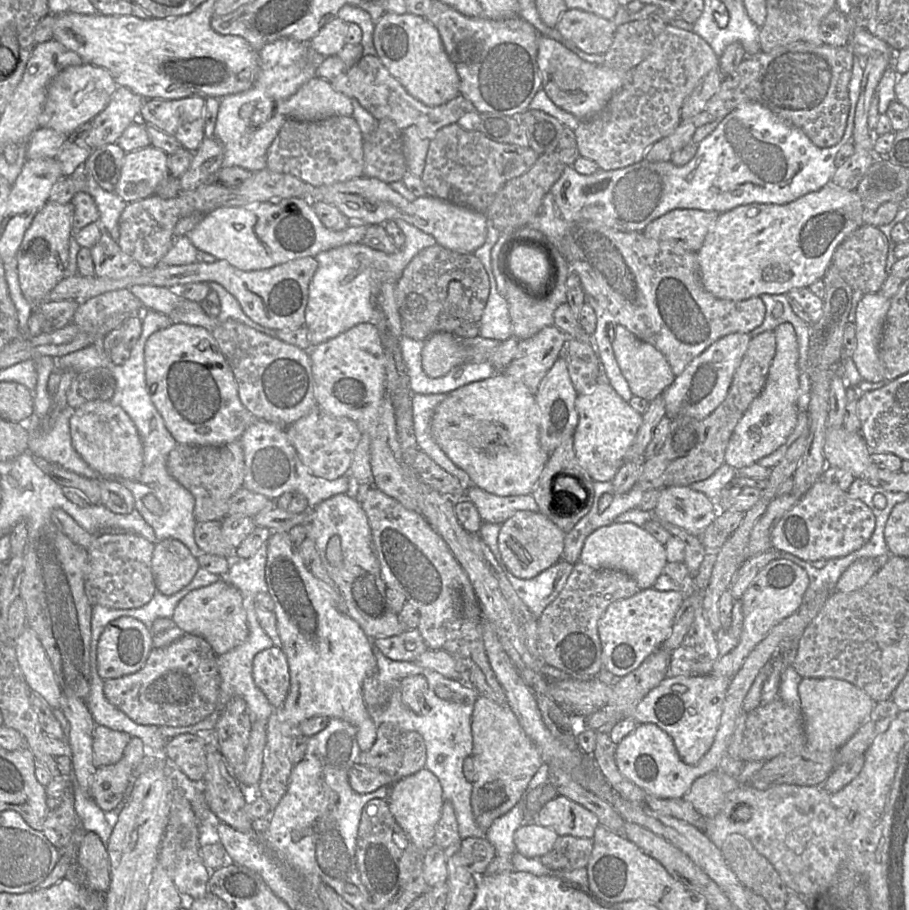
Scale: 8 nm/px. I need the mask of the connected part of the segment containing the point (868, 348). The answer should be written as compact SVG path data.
M880 293L865 294L856 309L856 348L851 355L862 380L877 383L883 380L878 357L890 299Z

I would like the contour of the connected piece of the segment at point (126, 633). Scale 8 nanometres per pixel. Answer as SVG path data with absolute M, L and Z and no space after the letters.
M133 617L111 621L101 634L97 646L98 674L103 680L122 677L139 671L153 648L151 629Z

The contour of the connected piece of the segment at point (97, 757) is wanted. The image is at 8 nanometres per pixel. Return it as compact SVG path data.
M96 725L93 737L93 764L96 768L117 763L132 736L126 732Z

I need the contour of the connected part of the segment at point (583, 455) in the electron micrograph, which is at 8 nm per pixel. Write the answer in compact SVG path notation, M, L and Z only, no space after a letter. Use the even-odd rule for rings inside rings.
M600 363L600 381L587 393L578 394L575 408L579 420L574 431L574 451L580 466L594 481L612 481L642 423L642 414L623 400L607 381Z

